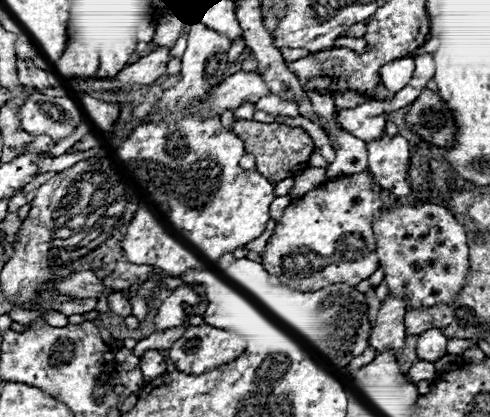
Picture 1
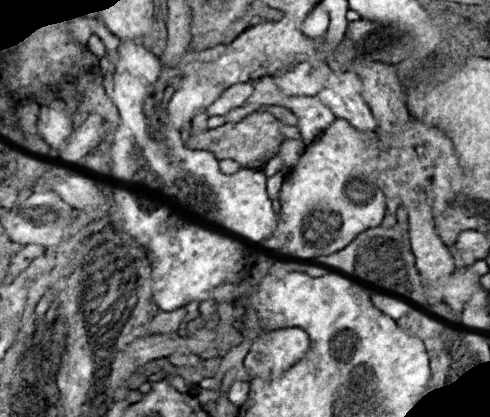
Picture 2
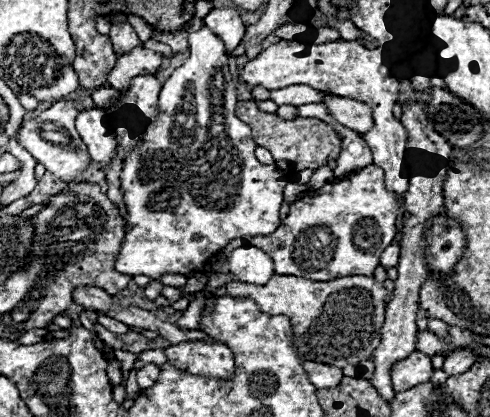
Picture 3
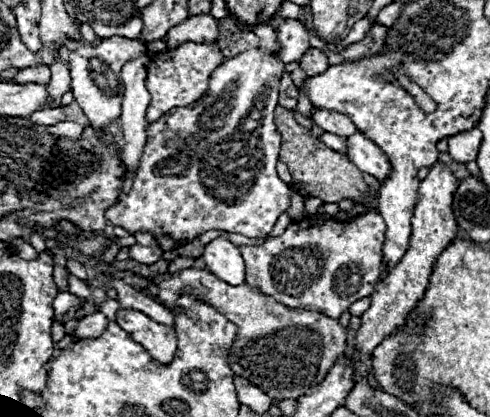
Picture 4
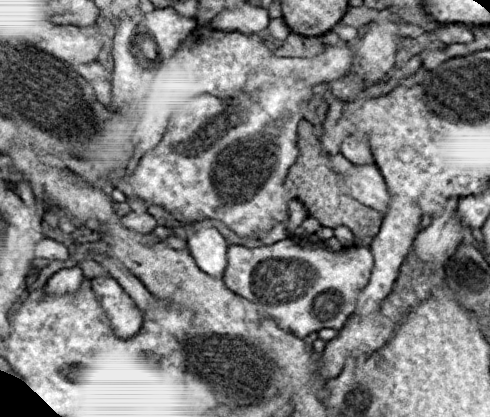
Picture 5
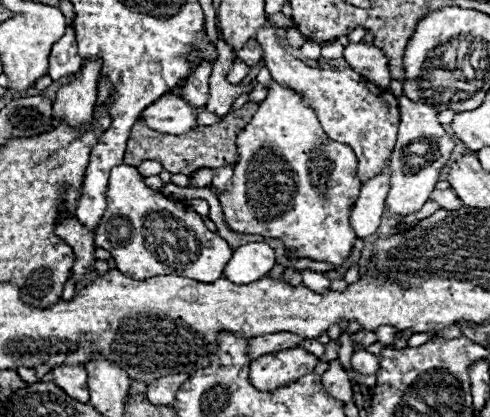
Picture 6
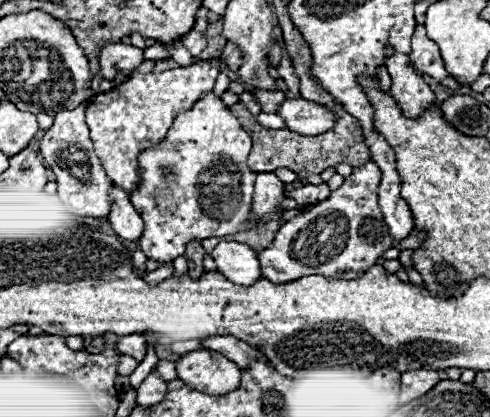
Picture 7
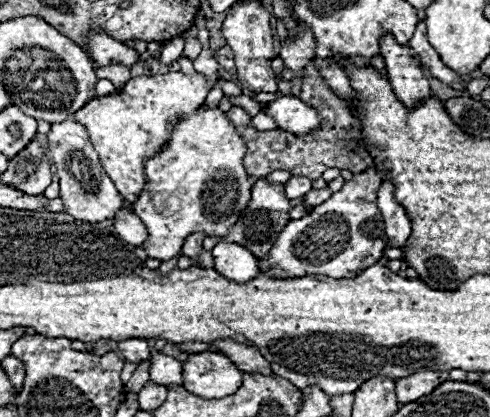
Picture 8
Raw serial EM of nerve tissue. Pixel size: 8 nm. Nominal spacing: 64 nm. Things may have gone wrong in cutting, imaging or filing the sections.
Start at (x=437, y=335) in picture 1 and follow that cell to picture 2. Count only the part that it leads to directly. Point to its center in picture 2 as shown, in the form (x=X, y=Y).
(x=478, y=243)

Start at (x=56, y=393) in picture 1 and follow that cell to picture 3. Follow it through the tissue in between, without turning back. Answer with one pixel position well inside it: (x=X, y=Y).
(x=64, y=383)

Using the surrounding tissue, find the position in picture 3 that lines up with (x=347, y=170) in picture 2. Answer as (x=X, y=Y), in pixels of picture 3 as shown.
(x=360, y=215)

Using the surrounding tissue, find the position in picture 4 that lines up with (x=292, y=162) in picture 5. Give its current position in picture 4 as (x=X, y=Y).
(x=277, y=151)

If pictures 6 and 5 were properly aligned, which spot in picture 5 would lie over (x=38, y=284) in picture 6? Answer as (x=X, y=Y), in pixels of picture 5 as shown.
(x=357, y=397)

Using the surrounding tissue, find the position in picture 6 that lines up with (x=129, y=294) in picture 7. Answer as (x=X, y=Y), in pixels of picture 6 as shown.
(x=360, y=294)

